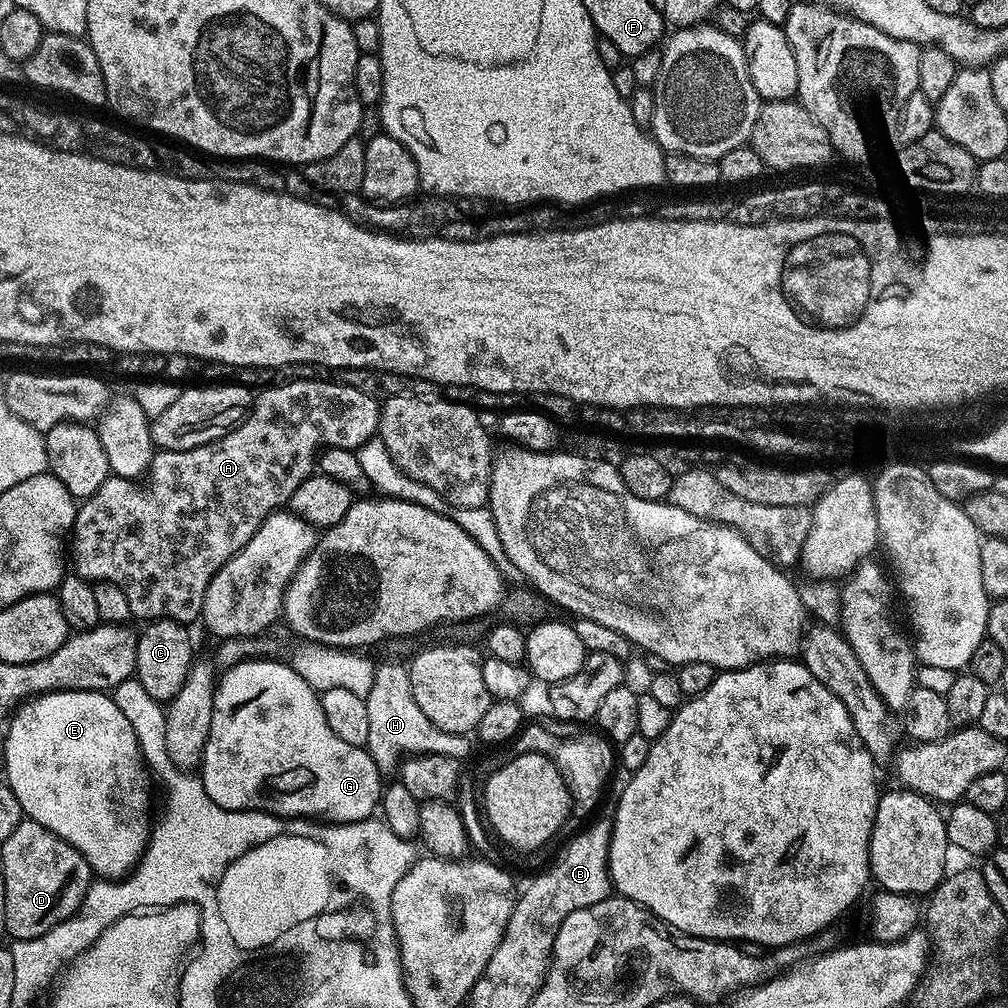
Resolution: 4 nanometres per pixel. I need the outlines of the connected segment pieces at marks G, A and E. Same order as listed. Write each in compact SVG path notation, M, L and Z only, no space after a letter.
M264 659L244 660L238 666L227 669L217 679L214 714L210 718L210 734L204 743L204 759L198 765L198 775L201 782L204 783L206 794L227 812L268 812L271 816L315 818L317 821L330 824L353 824L359 820L369 819L377 811L380 803L382 773L372 755L368 753L367 747L350 746L350 742L342 742L342 738L338 738L338 734L334 734L334 730L330 730L330 726L326 722L326 714L322 714L320 696L292 669L291 663L279 664L276 660Z
M292 380L289 384L276 384L273 388L266 389L261 396L259 393L255 397L248 417L237 428L230 429L222 438L218 438L206 446L198 446L194 450L182 450L181 452L157 451L152 457L150 469L152 485L149 486L148 492L135 488L137 485L133 481L126 480L121 476L109 475L108 480L102 482L98 491L93 496L87 497L77 507L70 533L70 564L71 567L72 564L76 567L73 568L75 575L81 576L83 580L89 582L98 580L114 582L114 586L118 586L118 590L122 590L122 594L126 594L126 602L130 602L130 610L137 621L139 619L140 622L176 620L182 625L192 626L195 620L197 623L204 615L206 586L210 586L214 574L218 574L218 570L222 570L222 566L226 566L226 562L230 562L230 558L234 558L234 554L238 554L238 550L242 550L242 546L246 546L246 542L250 542L250 538L254 538L254 534L260 529L264 519L272 512L283 509L294 494L294 490L298 490L300 483L307 476L313 475L314 465L317 463L318 453L321 449L344 447L359 450L367 440L373 439L379 433L381 401L379 399L375 400L375 398L376 396L373 393L363 393L354 389L353 386L337 382L327 384L324 380Z
M46 692L24 700L11 716L4 736L4 772L8 789L18 798L25 817L74 846L97 877L126 876L139 864L148 846L150 772L122 710L111 695L102 692Z

